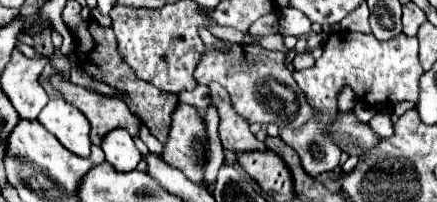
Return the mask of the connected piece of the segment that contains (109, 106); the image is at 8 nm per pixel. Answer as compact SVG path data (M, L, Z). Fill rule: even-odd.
M59 72L51 74L49 82L67 102L71 102L75 108L79 108L85 114L85 118L91 124L89 136L91 136L91 142L95 146L99 146L101 138L117 126L127 128L131 136L137 134L139 120L131 114L131 110L127 108L127 104L123 100L101 96L101 94L91 92L87 88L75 86Z

